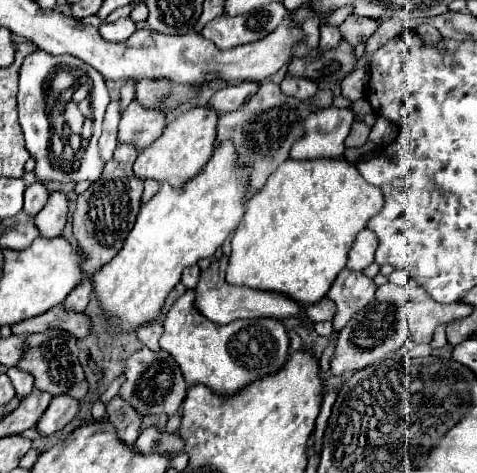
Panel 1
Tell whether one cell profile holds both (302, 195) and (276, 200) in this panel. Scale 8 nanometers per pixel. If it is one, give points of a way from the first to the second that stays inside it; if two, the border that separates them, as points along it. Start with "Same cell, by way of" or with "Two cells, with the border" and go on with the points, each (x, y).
Same cell, by way of (289, 198)

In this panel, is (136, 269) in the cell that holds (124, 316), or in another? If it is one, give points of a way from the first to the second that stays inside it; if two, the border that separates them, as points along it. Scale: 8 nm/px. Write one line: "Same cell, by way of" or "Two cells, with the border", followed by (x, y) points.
Same cell, by way of (121, 312)

